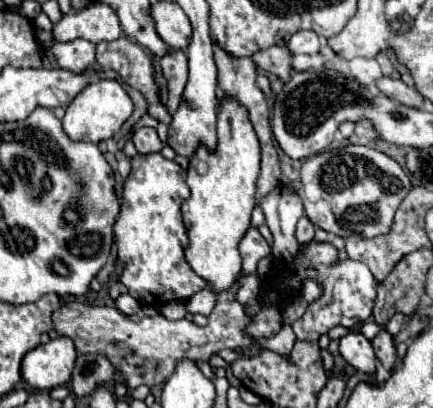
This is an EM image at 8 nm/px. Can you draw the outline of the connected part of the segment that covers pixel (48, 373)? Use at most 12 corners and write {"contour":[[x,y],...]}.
{"contour":[[51,339],[21,361],[31,389],[55,389],[71,379],[75,345]]}

